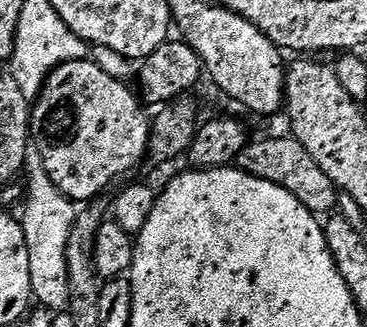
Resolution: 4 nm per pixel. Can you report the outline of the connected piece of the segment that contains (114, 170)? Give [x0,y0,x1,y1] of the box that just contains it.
[30,59,152,203]

